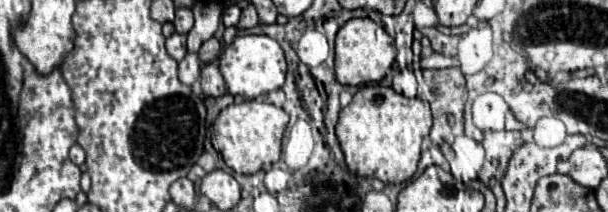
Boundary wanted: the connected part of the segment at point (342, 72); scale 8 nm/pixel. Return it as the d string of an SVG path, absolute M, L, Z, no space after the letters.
M353 18L345 26L339 28L335 40L335 76L341 84L361 86L369 82L379 82L385 78L397 56L393 38L385 32L385 28L369 18Z

